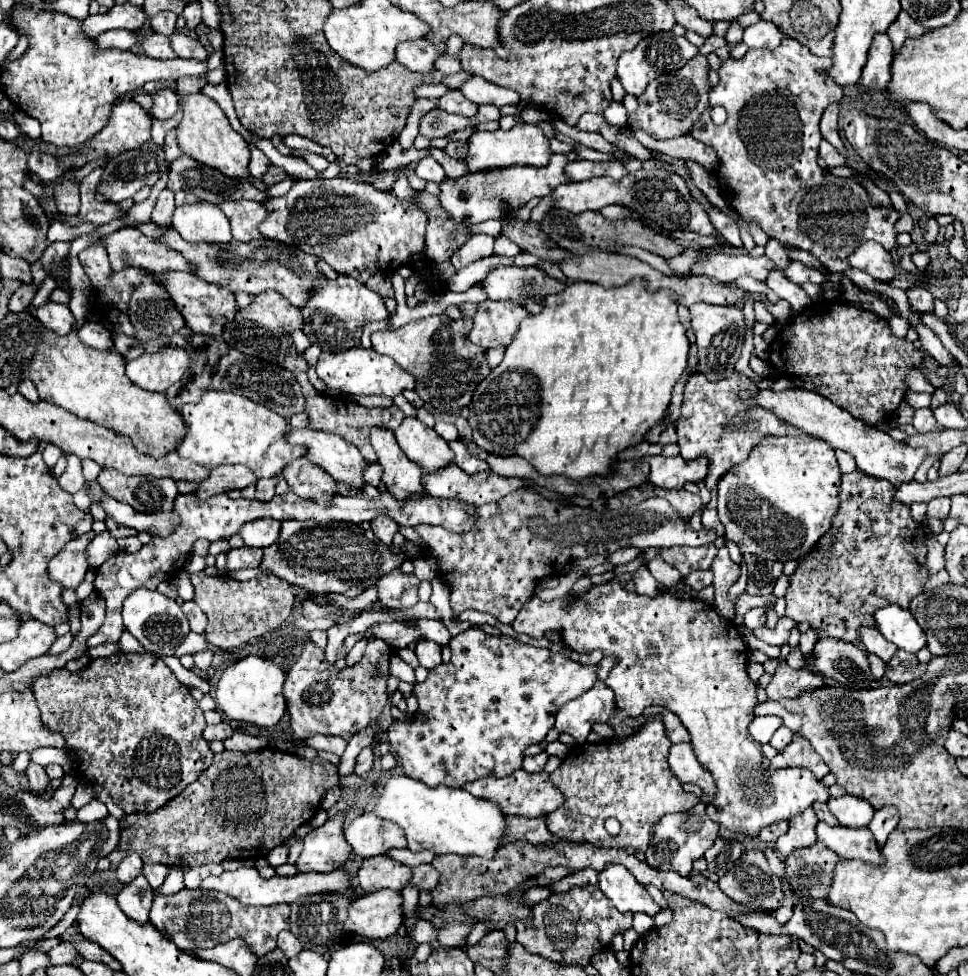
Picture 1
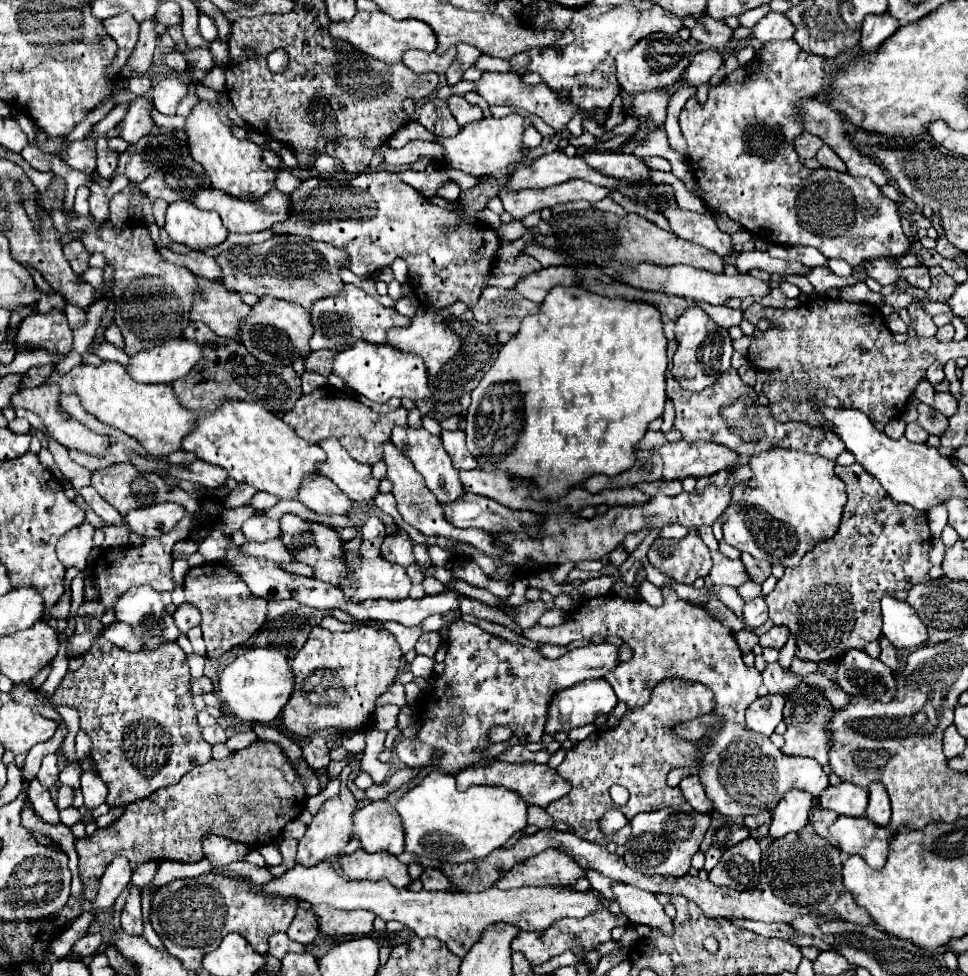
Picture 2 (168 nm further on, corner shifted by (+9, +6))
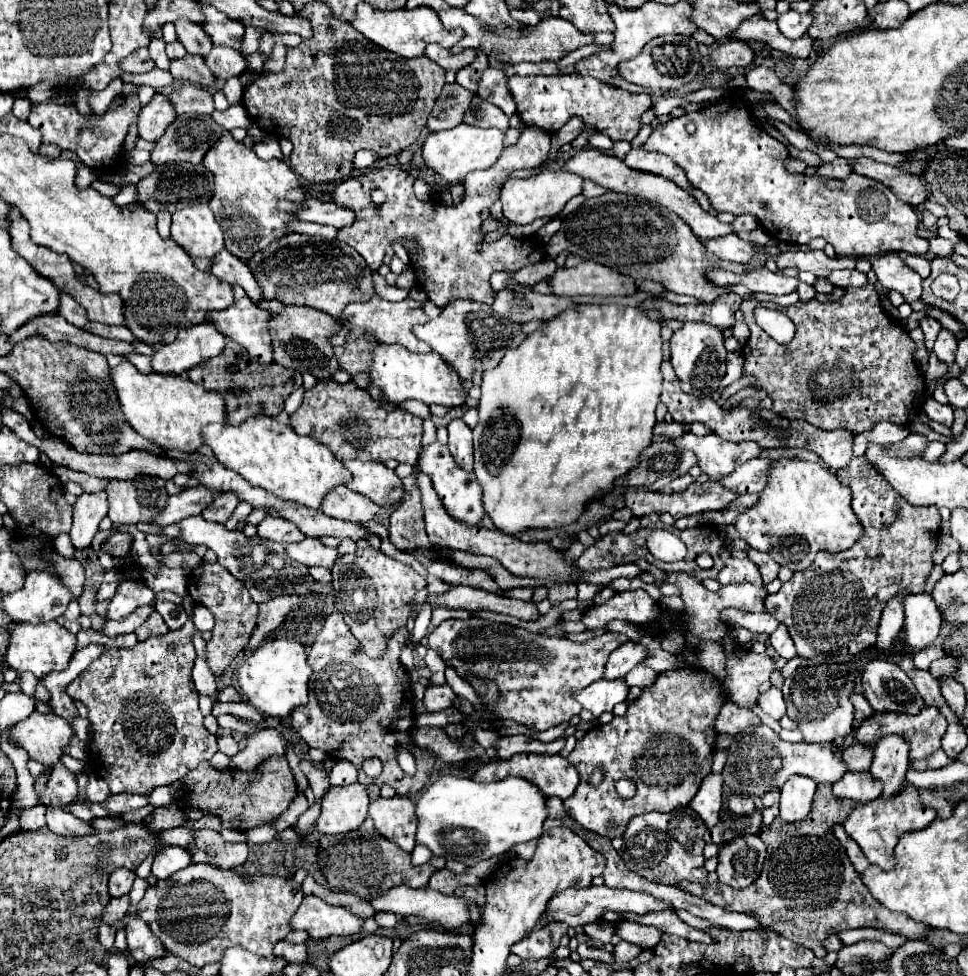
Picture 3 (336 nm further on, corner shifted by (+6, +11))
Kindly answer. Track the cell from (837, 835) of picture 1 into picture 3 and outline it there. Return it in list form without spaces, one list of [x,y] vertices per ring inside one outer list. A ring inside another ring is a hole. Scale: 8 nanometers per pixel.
[[[907,781],[901,787],[901,793],[895,799],[875,799],[873,803],[865,803],[865,805],[857,805],[851,815],[847,817],[847,821],[843,823],[845,831],[857,841],[857,845],[863,849],[865,857],[873,863],[879,865],[885,871],[891,871],[895,867],[895,845],[899,841],[901,835],[909,833],[909,831],[919,831],[929,827],[933,821],[937,819],[937,811],[933,811],[931,807],[923,805],[921,797],[917,795],[917,787],[909,785]]]

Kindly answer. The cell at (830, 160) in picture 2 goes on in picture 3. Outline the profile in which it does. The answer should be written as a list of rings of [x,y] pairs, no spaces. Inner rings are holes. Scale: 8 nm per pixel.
[[[837,157],[831,163],[825,163],[823,167],[817,169],[817,175],[827,177],[827,179],[847,179],[851,175],[851,167],[843,157]]]

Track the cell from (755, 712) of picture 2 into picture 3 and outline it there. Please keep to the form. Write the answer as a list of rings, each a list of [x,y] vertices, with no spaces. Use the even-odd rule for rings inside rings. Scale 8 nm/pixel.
[[[771,687],[767,693],[763,693],[759,697],[759,707],[771,715],[773,719],[781,719],[785,715],[785,701],[783,701],[783,695],[781,695],[781,689],[775,689]]]

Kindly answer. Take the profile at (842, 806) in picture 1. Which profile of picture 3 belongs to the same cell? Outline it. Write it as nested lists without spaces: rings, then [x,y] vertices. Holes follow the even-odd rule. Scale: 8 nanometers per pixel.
[[[847,771],[837,783],[833,783],[833,793],[837,797],[853,799],[855,803],[869,803],[881,797],[883,785],[869,771]]]

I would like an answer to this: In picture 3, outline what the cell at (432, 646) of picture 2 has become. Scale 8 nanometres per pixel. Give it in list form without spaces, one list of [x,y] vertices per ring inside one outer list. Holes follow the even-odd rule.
[[[479,617],[467,621],[443,621],[427,639],[429,647],[435,649],[459,677],[475,673],[479,679],[495,681],[499,699],[489,705],[485,703],[485,711],[493,713],[497,719],[517,721],[537,731],[547,731],[549,727],[567,723],[573,715],[579,715],[583,707],[573,699],[573,691],[599,681],[611,651],[627,641],[625,635],[609,631],[591,641],[575,643],[567,637],[533,635],[525,629],[491,623]]]

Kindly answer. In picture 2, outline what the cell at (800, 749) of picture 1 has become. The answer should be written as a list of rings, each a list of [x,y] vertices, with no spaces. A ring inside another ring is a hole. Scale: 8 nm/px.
[[[800,682],[796,686],[796,690],[786,698],[786,706],[784,706],[784,722],[788,726],[786,734],[784,734],[784,746],[782,752],[790,754],[790,756],[808,756],[818,760],[820,766],[828,764],[828,756],[826,756],[826,744],[830,744],[830,736],[826,736],[826,728],[822,728],[822,724],[826,722],[826,716],[830,716],[830,702],[818,694],[818,690],[810,688],[808,684]]]

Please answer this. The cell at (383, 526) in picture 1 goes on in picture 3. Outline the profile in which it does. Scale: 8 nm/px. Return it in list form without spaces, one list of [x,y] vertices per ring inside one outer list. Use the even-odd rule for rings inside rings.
[[[361,547],[353,555],[343,555],[333,567],[335,605],[345,623],[359,641],[359,651],[367,657],[381,657],[387,651],[387,643],[393,633],[407,625],[411,615],[411,601],[419,589],[425,589],[425,577],[417,575],[411,567],[397,563],[395,559],[379,553],[373,547]]]

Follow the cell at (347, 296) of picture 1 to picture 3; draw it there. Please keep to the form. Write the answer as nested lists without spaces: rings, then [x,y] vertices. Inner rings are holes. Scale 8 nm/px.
[[[371,297],[367,303],[351,303],[345,307],[345,325],[343,329],[333,337],[333,345],[345,345],[351,329],[355,327],[365,327],[369,329],[381,343],[397,343],[409,351],[415,351],[415,353],[429,353],[431,347],[423,341],[417,341],[417,337],[413,335],[413,327],[415,325],[423,325],[427,323],[427,315],[423,311],[423,305],[419,301],[413,301],[413,299],[405,299],[405,301],[399,301],[399,303],[391,303],[387,299],[381,299],[381,297]]]

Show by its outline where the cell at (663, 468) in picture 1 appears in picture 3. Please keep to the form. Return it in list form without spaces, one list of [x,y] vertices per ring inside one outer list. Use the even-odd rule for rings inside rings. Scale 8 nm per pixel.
[[[685,433],[681,439],[673,439],[673,443],[675,447],[693,451],[699,459],[701,471],[717,481],[731,475],[737,465],[761,455],[761,447],[753,441],[731,443],[717,435],[699,437],[695,433]]]

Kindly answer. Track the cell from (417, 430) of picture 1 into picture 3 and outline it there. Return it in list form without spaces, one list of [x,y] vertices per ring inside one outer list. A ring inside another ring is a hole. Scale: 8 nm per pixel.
[[[433,443],[433,445],[427,445],[421,449],[421,455],[419,455],[419,469],[429,475],[431,483],[433,483],[433,489],[437,491],[443,507],[447,509],[449,515],[453,515],[453,519],[457,521],[463,521],[471,527],[479,527],[481,523],[481,517],[485,515],[483,511],[483,503],[481,503],[481,487],[479,487],[479,481],[475,479],[473,473],[467,473],[465,469],[457,467],[457,463],[453,461],[453,457],[449,455],[449,449],[441,443]]]

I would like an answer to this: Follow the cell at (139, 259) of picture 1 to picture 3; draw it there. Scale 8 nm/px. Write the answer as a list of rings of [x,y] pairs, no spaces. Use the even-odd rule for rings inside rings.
[[[223,249],[219,255],[213,257],[211,273],[217,275],[217,279],[227,281],[231,285],[241,285],[245,289],[245,293],[251,297],[251,301],[255,301],[255,303],[265,301],[263,291],[261,291],[259,283],[255,281],[253,273],[249,271],[249,267],[243,261],[239,261],[237,257],[233,257],[227,249]]]

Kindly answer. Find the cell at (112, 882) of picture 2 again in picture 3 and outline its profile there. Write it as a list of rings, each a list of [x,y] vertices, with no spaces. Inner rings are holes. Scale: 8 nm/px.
[[[119,867],[117,871],[113,871],[113,875],[109,877],[109,895],[111,897],[121,897],[121,895],[129,895],[131,891],[131,885],[133,885],[133,879],[135,879],[135,873],[125,869],[125,867]]]

